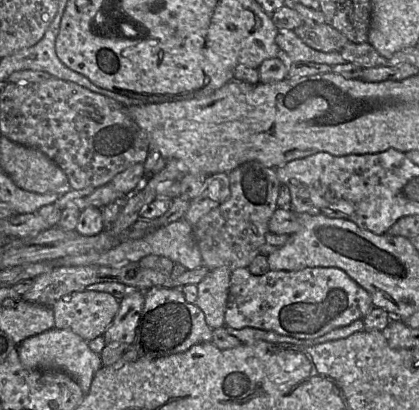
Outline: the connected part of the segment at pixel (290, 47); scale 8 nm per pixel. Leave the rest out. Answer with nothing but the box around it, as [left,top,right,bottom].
[276,30,346,66]

